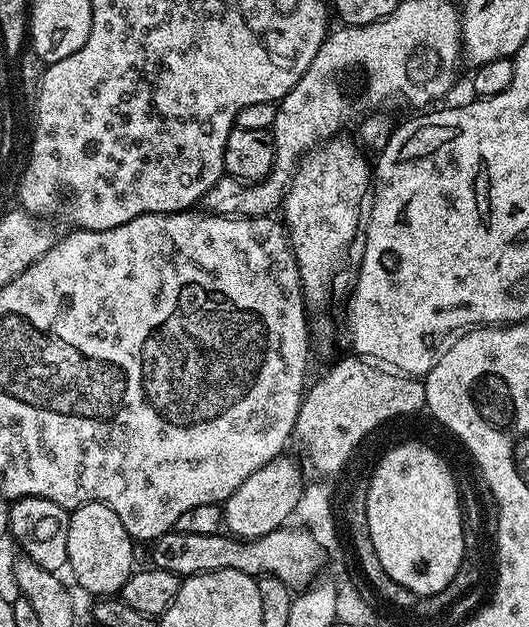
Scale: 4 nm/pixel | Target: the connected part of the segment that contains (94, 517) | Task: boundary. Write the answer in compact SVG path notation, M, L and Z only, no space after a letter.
M85 504L70 512L70 521L68 522L68 572L74 575L74 580L86 592L91 592L94 598L110 598L115 594L121 593L124 582L128 582L131 572L135 571L134 548L136 542L124 530L124 522L112 510L103 504Z

